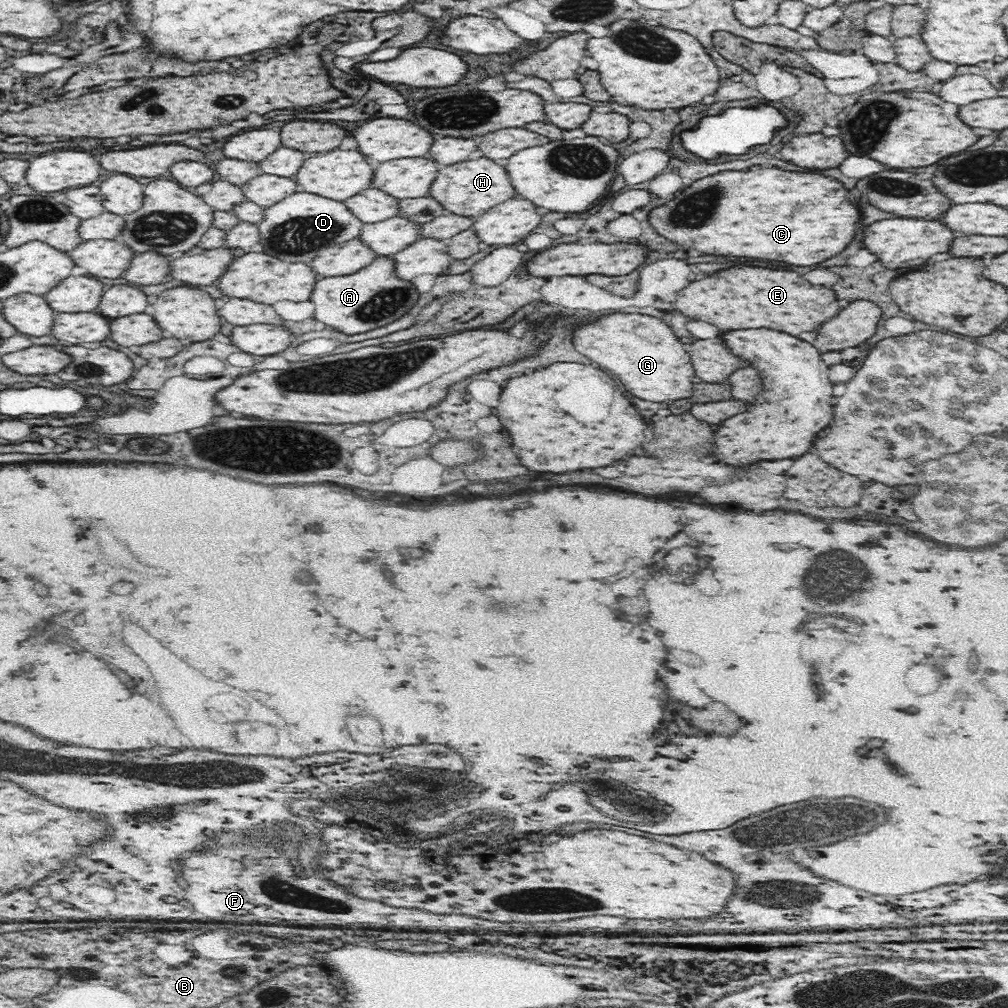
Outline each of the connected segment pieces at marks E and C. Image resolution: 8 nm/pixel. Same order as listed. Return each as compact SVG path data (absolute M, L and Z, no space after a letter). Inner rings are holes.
M752 266L730 268L714 274L712 278L692 282L676 294L676 308L690 318L714 324L720 330L772 326L794 336L812 332L841 311L838 297L830 288L814 286L796 272Z
M780 168L724 170L714 176L700 178L676 193L672 200L652 209L648 220L658 234L672 240L674 244L690 246L700 254L744 256L788 262L794 266L812 266L846 248L856 234L860 212L854 204L842 200L844 194L844 186L838 180L818 174L786 172Z

